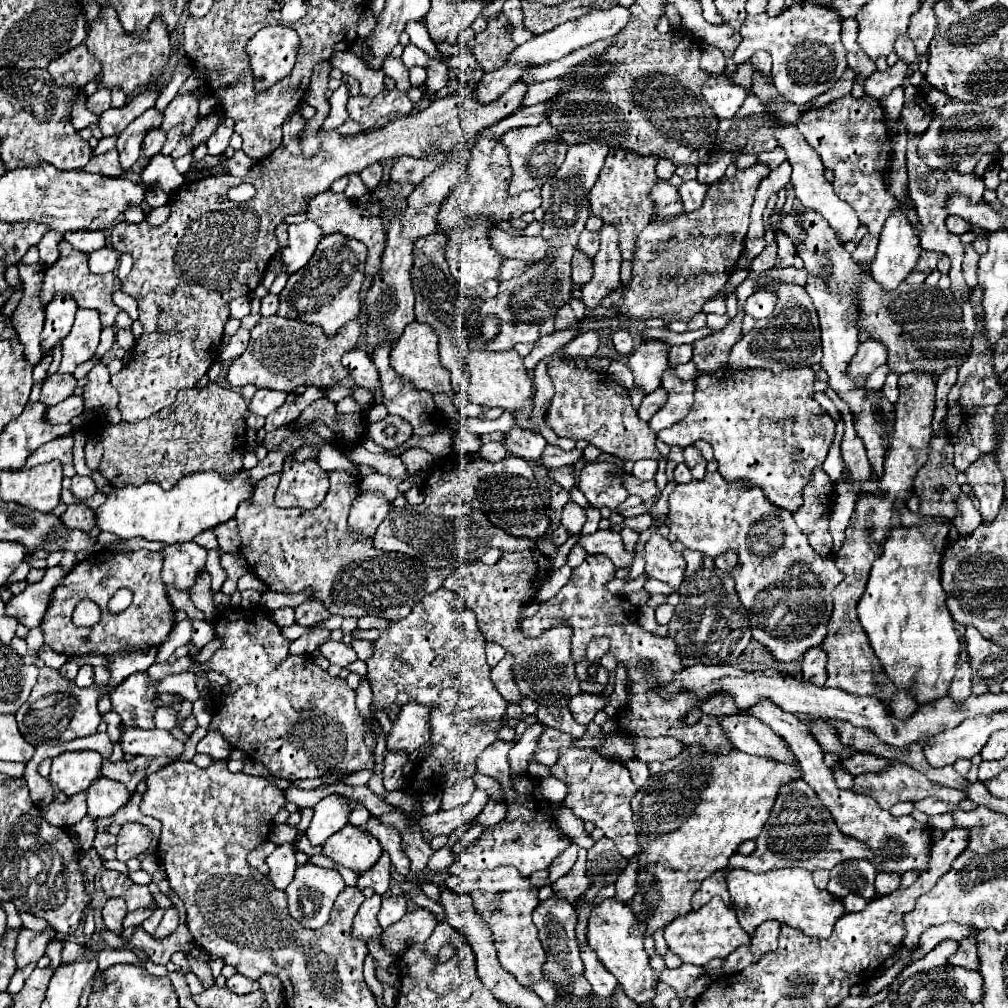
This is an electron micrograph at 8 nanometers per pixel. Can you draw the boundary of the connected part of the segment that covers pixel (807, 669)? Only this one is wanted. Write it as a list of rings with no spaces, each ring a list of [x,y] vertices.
[[[820,646],[810,648],[802,658],[802,678],[810,684],[826,684],[826,652]]]

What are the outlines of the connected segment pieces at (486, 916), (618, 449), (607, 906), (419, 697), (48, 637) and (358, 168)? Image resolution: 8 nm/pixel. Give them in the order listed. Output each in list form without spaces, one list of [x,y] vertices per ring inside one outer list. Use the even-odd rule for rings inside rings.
[[[512,866],[498,870],[464,870],[462,874],[452,874],[446,880],[446,888],[470,896],[478,916],[488,924],[492,932],[492,942],[498,952],[500,966],[510,972],[524,988],[532,988],[538,982],[552,982],[544,972],[546,952],[538,940],[538,930],[532,922],[532,910],[538,904],[538,888],[530,878],[520,876]]]
[[[555,359],[547,365],[547,372],[556,394],[548,406],[546,424],[558,436],[572,440],[584,438],[602,452],[632,462],[642,458],[660,458],[660,452],[654,446],[656,434],[648,428],[648,422],[638,418],[624,386],[614,382],[608,374],[596,374],[588,368],[578,368],[574,360]]]
[[[604,898],[590,912],[586,936],[588,946],[596,952],[598,960],[606,966],[608,972],[612,972],[620,980],[620,986],[626,996],[632,998],[636,1004],[652,1002],[658,984],[658,974],[648,964],[648,956],[642,946],[644,930],[636,922],[634,914],[630,914],[630,908],[624,902],[618,902],[618,898]]]
[[[444,588],[424,596],[404,620],[390,622],[388,628],[380,630],[366,666],[376,710],[388,714],[390,706],[408,702],[430,706],[428,724],[432,736],[426,742],[430,752],[426,752],[412,778],[410,796],[420,804],[424,794],[434,794],[444,786],[446,776],[456,766],[462,766],[466,778],[472,778],[476,774],[476,756],[498,740],[508,702],[490,680],[476,616],[464,606],[462,598]]]
[[[136,550],[136,552],[96,552],[88,558],[84,558],[82,562],[78,562],[70,572],[68,576],[62,580],[60,586],[54,588],[54,594],[52,594],[52,600],[48,604],[48,610],[44,614],[44,620],[40,624],[42,632],[44,632],[44,644],[50,646],[54,652],[58,654],[64,654],[64,656],[84,656],[84,654],[120,654],[124,652],[126,648],[132,648],[132,650],[146,650],[146,648],[154,648],[154,646],[160,646],[172,626],[174,626],[174,610],[172,610],[172,604],[168,600],[168,592],[166,592],[166,586],[160,578],[160,568],[162,568],[162,562],[164,562],[164,554],[160,552],[150,552],[150,550]],[[118,588],[130,588],[134,592],[134,602],[124,610],[124,612],[118,612],[118,614],[112,614],[108,610],[108,600],[112,598],[112,594],[118,590]],[[80,600],[92,600],[100,606],[102,610],[102,620],[92,626],[92,628],[76,628],[70,620],[72,616],[72,610],[76,606],[76,602]]]
[[[514,82],[502,96],[498,96],[494,102],[488,102],[486,106],[480,106],[478,102],[474,102],[474,98],[458,98],[458,96],[438,98],[428,108],[416,114],[396,118],[388,122],[384,128],[360,132],[354,136],[342,136],[338,134],[338,130],[320,128],[316,132],[320,150],[310,158],[302,154],[302,136],[304,136],[306,118],[294,112],[284,120],[282,144],[274,150],[274,154],[256,162],[252,170],[242,178],[244,182],[250,182],[256,188],[256,194],[250,202],[244,202],[244,204],[230,202],[226,196],[228,190],[220,190],[220,186],[230,188],[232,176],[214,174],[194,182],[186,182],[180,186],[180,190],[170,194],[168,196],[170,216],[164,224],[154,226],[148,220],[142,220],[138,224],[132,224],[132,222],[116,224],[112,228],[112,238],[110,238],[114,250],[128,252],[134,258],[134,266],[130,274],[120,282],[120,290],[130,294],[138,302],[140,322],[144,326],[140,340],[136,340],[130,352],[128,364],[110,378],[110,384],[120,394],[118,410],[122,414],[122,420],[138,422],[148,418],[150,414],[156,414],[158,410],[170,406],[180,390],[196,386],[198,380],[208,372],[208,368],[216,362],[218,350],[222,346],[224,324],[230,318],[230,308],[228,308],[230,300],[256,290],[256,286],[266,274],[266,266],[270,258],[278,250],[274,228],[286,216],[302,214],[308,206],[308,200],[328,190],[334,180],[342,176],[350,176],[350,174],[360,174],[366,166],[374,162],[384,162],[386,158],[394,158],[394,156],[416,158],[418,154],[422,154],[422,150],[426,150],[426,146],[430,146],[430,142],[434,142],[434,138],[442,138],[442,146],[446,146],[446,150],[450,150],[454,142],[466,142],[466,138],[472,138],[472,134],[478,134],[478,130],[518,110],[524,92],[526,92],[526,84]]]

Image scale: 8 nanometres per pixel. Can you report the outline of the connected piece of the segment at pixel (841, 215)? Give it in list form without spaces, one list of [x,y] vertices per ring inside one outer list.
[[[786,126],[786,130],[778,130],[778,144],[786,150],[788,162],[792,166],[792,184],[796,188],[796,198],[800,200],[800,204],[804,208],[810,208],[810,210],[816,210],[818,214],[822,214],[822,218],[830,224],[830,228],[836,232],[836,236],[838,236],[838,240],[842,244],[850,242],[856,236],[858,228],[860,228],[858,216],[854,214],[854,210],[852,210],[852,206],[848,202],[840,200],[834,194],[832,184],[826,182],[826,178],[824,178],[824,166],[822,166],[818,154],[814,154],[814,150],[802,138],[802,134],[800,134],[800,130],[796,126]]]

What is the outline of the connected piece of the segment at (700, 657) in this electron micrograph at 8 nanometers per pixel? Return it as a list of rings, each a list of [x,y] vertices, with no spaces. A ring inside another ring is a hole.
[[[684,550],[682,554],[688,564],[686,578],[678,588],[682,600],[668,624],[668,636],[678,642],[684,666],[730,664],[744,652],[752,638],[748,612],[736,594],[734,578],[718,570],[712,558],[702,558],[702,554],[694,554],[692,550]]]

